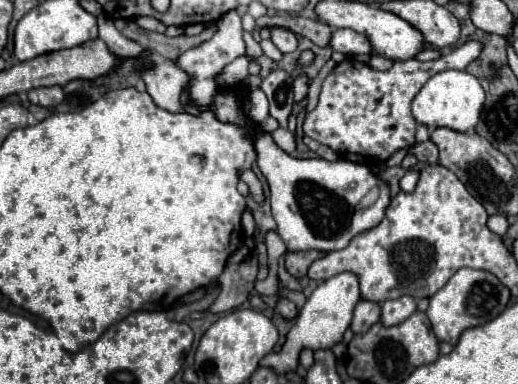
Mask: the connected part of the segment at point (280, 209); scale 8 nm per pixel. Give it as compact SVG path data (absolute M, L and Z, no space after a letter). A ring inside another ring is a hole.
M219 90L209 106L199 106L189 96L189 104L199 112L213 110L219 122L235 124L247 130L247 136L251 138L257 154L257 166L269 184L271 212L277 222L277 232L285 242L287 250L343 250L357 234L375 228L385 218L387 206L391 202L389 184L379 176L371 174L365 164L357 164L351 160L327 162L323 158L301 160L289 156L275 144L271 134L263 132L243 114L241 100L233 92ZM371 188L379 188L377 200L367 208L359 208L359 202L369 194Z

